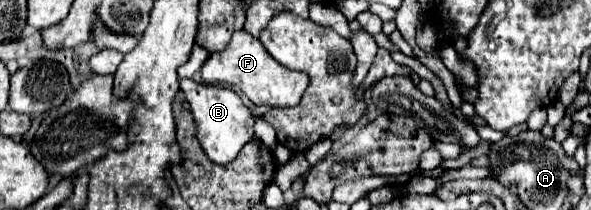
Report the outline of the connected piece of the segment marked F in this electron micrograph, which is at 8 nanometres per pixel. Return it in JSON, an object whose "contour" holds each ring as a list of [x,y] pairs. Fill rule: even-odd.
{"contour":[[[235,31],[231,43],[219,51],[209,55],[203,69],[205,83],[221,83],[239,87],[255,105],[269,107],[295,107],[301,101],[303,91],[309,85],[309,75],[303,71],[293,71],[281,63],[277,63],[253,35],[245,35],[245,31]]]}

